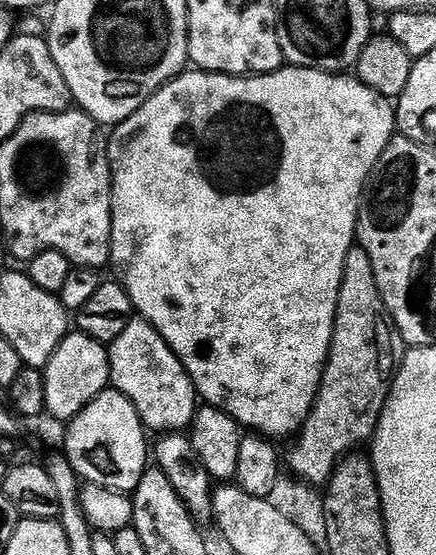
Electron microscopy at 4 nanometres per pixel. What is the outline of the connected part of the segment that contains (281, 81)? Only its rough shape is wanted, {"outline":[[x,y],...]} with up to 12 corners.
{"outline":[[185,70],[107,137],[112,258],[197,397],[295,437],[355,75]]}

